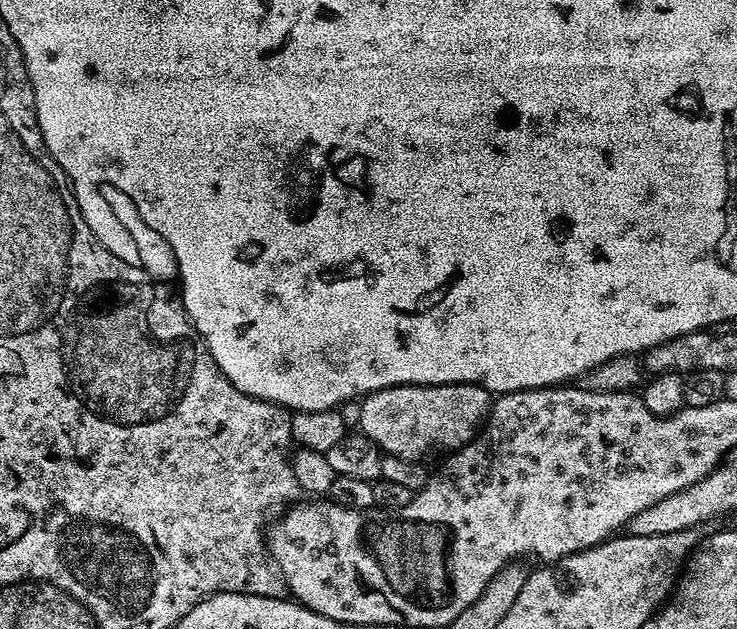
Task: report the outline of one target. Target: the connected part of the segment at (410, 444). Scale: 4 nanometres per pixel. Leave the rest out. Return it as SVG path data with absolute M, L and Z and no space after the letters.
M403 384L383 388L363 397L359 431L369 436L381 453L420 462L427 452L465 448L487 420L493 403L493 393L480 384Z

